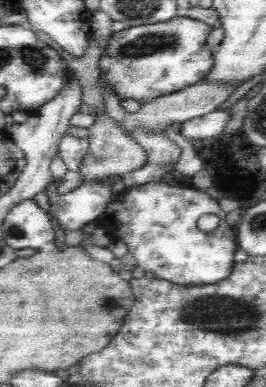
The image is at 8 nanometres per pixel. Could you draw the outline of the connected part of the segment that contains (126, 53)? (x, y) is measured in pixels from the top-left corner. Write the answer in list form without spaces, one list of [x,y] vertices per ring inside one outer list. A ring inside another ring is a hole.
[[[177,16],[171,22],[131,26],[119,33],[112,34],[112,38],[109,40],[109,51],[101,59],[103,80],[109,77],[113,81],[112,86],[115,87],[120,100],[133,98],[133,100],[138,100],[141,105],[145,105],[157,97],[191,87],[197,84],[211,68],[214,53],[207,44],[207,37],[211,29],[212,26],[203,22]]]

